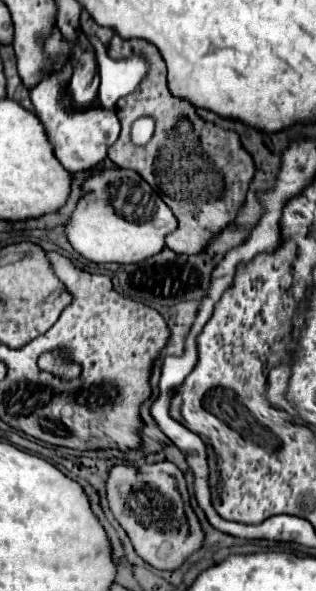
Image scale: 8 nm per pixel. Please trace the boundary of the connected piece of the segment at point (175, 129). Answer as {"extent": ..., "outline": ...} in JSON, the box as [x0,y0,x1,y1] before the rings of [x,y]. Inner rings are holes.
{"extent":[107,34,255,254],"outline":[[[115,34],[107,54],[115,60],[141,54],[149,64],[149,72],[141,86],[117,102],[115,112],[121,122],[121,136],[109,148],[109,158],[119,168],[129,168],[141,174],[155,188],[155,192],[159,192],[163,202],[173,208],[179,220],[179,228],[167,236],[167,246],[177,254],[199,254],[237,218],[237,212],[241,210],[249,184],[255,176],[255,162],[241,146],[235,132],[203,122],[197,116],[193,104],[171,96],[165,80],[165,62],[149,42],[121,40]],[[139,116],[155,118],[155,134],[145,146],[135,146],[129,138],[131,124]]]}

